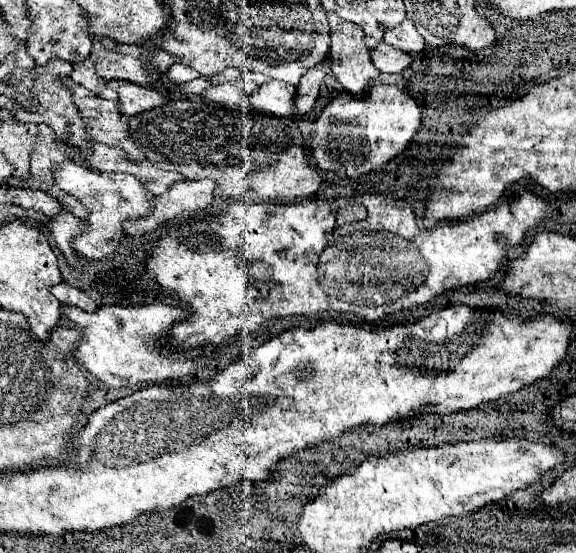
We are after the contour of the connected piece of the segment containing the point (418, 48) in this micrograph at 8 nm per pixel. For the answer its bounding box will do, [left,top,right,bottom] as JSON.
[383,19,425,55]

